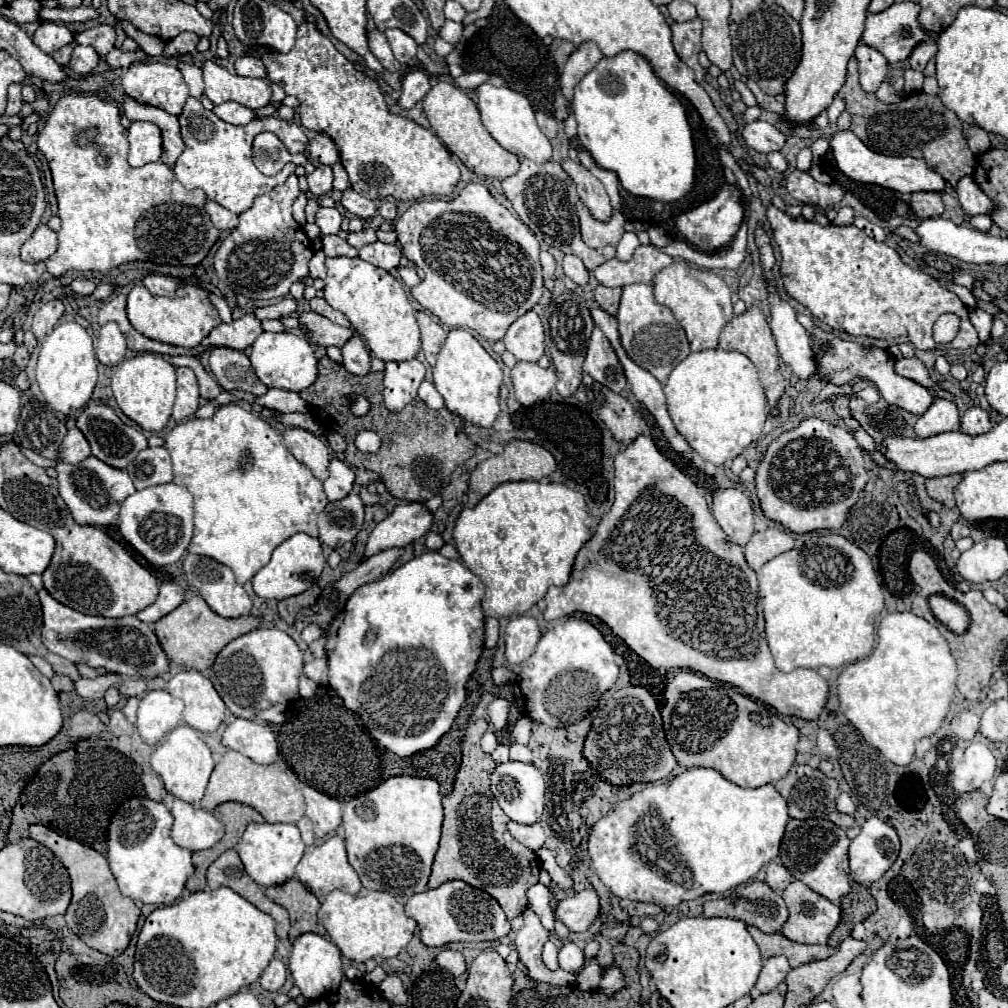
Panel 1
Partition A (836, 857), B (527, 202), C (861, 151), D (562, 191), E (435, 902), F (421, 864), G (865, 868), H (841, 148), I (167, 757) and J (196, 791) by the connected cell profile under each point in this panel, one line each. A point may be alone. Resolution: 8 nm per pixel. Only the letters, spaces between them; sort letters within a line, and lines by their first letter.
A
B D
C H
E
F
G
I J

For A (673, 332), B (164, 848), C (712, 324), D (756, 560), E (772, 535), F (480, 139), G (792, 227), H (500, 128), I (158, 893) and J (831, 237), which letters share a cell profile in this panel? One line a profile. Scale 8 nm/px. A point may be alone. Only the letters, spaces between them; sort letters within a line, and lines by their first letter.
A
B I
C
D E
F
G J
H

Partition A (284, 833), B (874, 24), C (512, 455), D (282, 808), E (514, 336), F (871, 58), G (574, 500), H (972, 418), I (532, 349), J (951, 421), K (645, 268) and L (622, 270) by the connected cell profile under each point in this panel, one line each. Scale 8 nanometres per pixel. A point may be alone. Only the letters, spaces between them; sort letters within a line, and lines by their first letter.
A
B
C
D
E I
F
G
H
J
K L

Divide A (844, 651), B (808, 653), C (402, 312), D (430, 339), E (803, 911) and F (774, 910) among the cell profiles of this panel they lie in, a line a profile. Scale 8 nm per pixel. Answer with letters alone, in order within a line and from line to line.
A B
C
D
E
F

